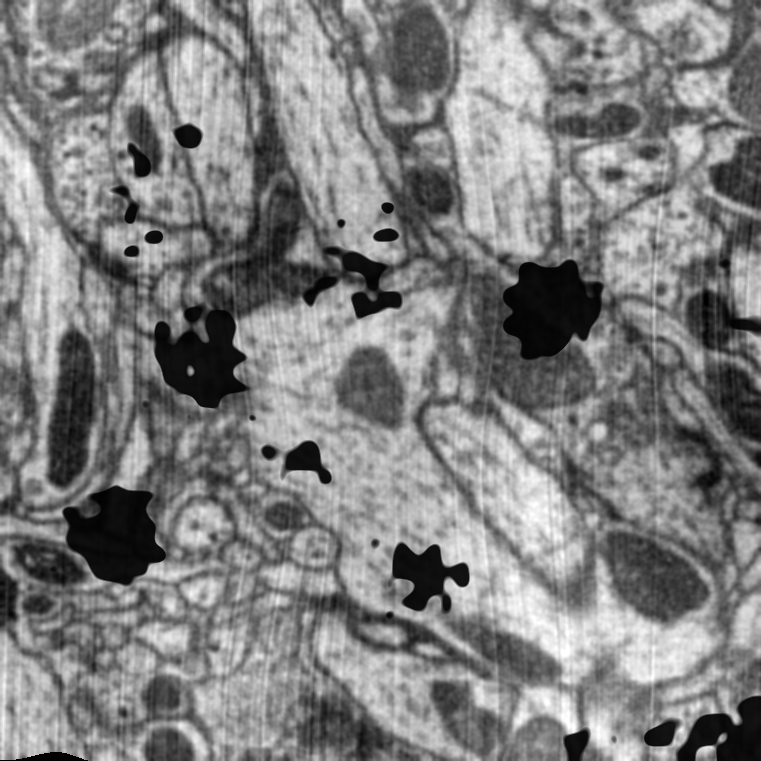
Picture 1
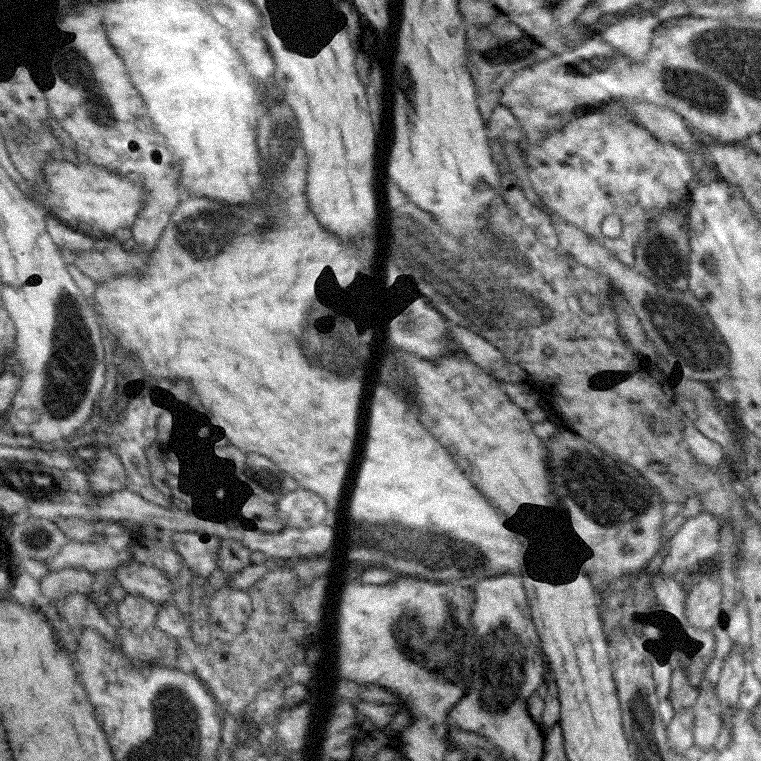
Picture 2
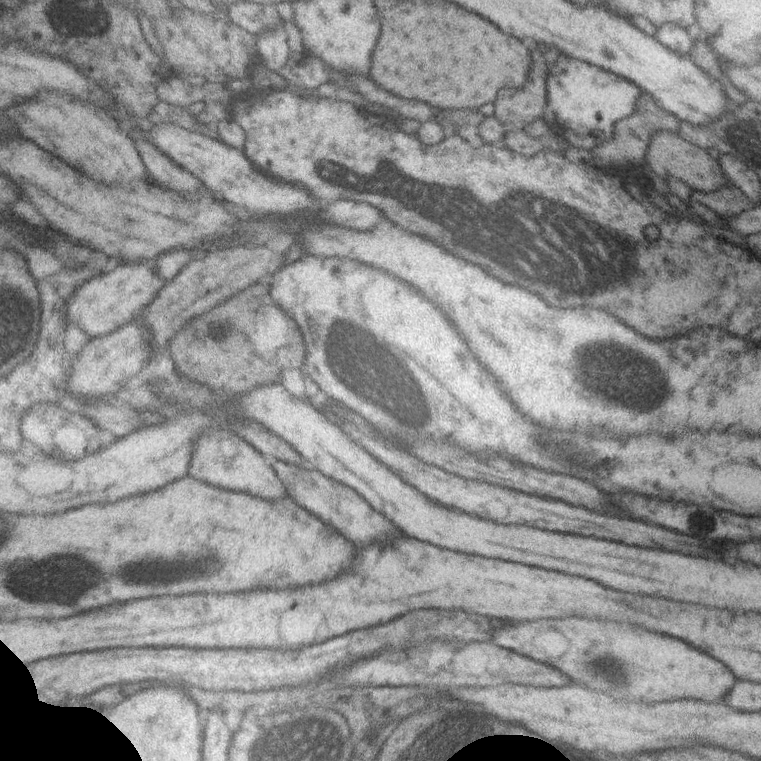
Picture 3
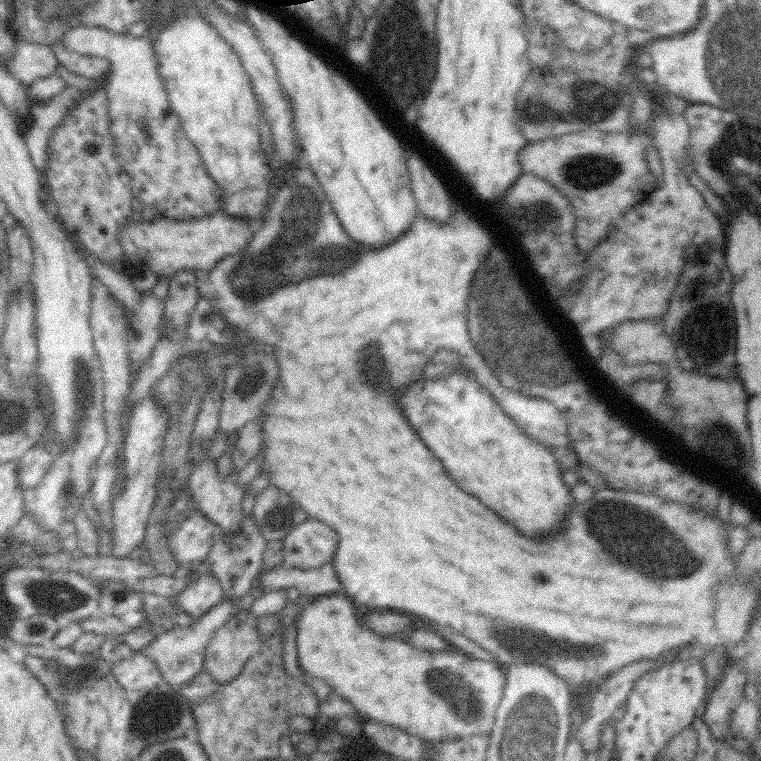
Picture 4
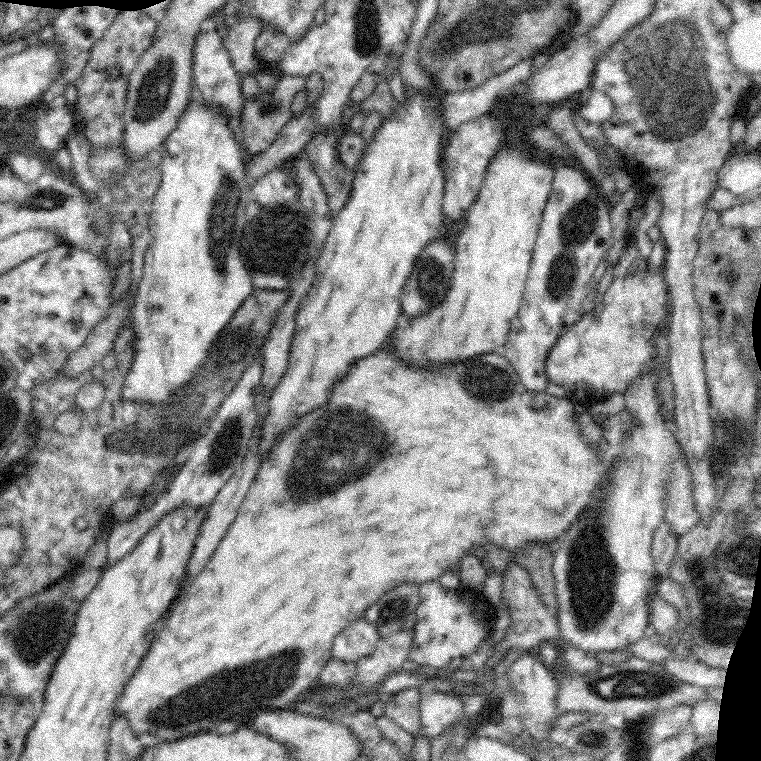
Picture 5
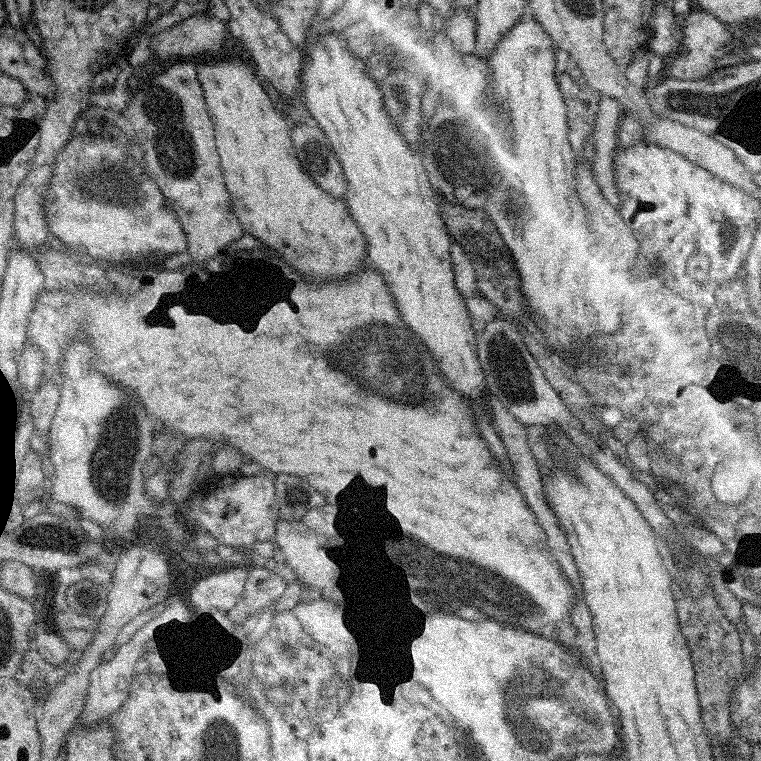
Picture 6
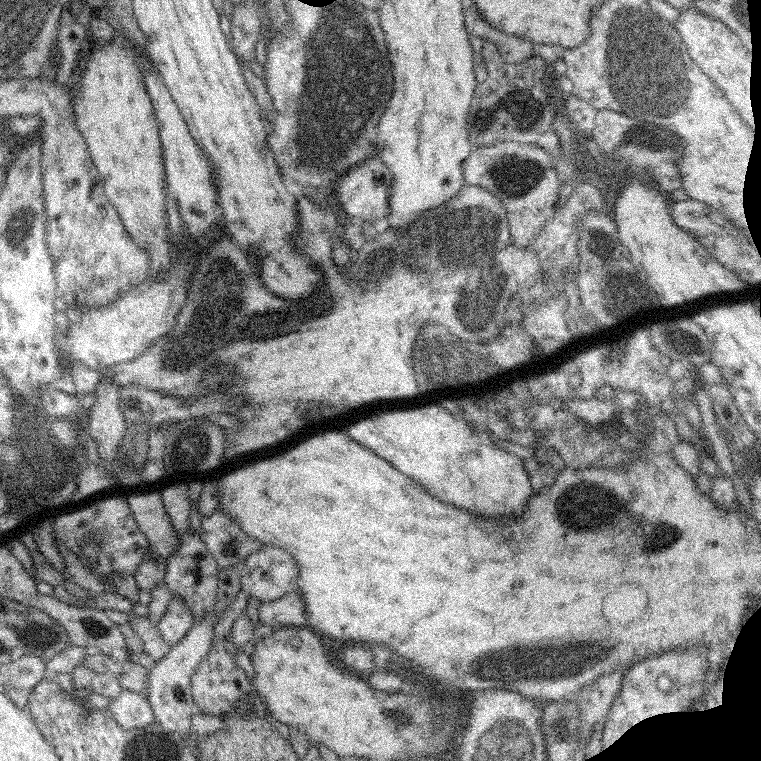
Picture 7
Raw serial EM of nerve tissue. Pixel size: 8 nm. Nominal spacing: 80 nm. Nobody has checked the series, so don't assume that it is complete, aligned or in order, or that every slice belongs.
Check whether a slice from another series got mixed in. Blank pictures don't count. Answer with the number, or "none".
3

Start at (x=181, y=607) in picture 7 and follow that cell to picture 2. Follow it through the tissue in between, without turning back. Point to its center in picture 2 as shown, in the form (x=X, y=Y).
(x=199, y=552)

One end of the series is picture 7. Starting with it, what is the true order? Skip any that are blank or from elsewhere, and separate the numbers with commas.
7, 4, 1, 2, 5, 6

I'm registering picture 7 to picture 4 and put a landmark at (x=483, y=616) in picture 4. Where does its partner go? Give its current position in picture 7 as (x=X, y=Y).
(x=448, y=642)

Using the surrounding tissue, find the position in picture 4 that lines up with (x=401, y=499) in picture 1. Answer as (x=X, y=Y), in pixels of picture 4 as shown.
(x=395, y=488)

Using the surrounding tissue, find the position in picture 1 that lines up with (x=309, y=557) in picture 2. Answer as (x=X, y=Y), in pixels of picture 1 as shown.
(x=310, y=599)

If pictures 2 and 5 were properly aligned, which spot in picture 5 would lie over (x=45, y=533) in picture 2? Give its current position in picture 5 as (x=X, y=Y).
(x=585, y=733)

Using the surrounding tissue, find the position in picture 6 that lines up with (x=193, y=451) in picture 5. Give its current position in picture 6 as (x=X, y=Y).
(x=541, y=374)

